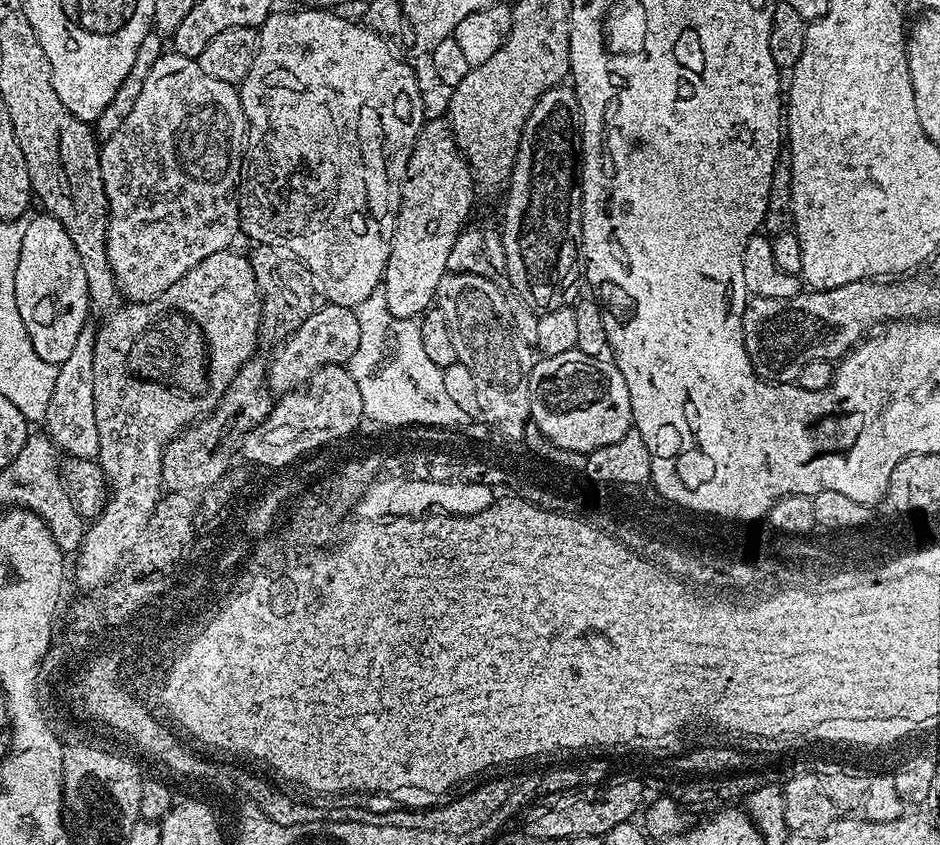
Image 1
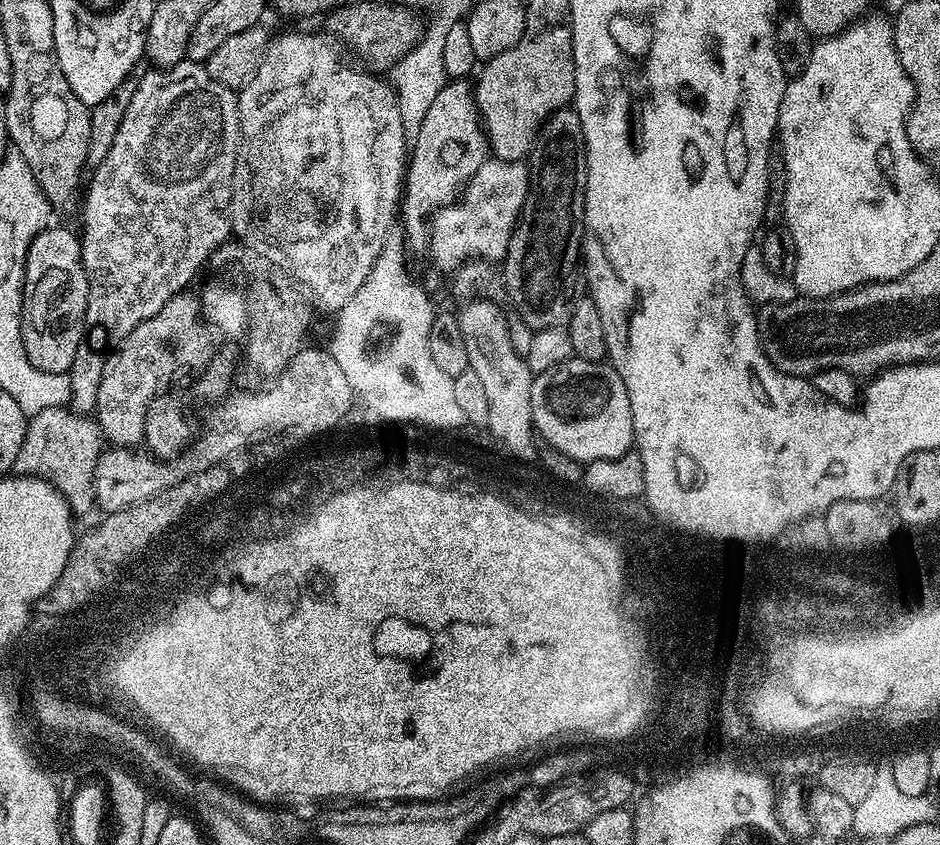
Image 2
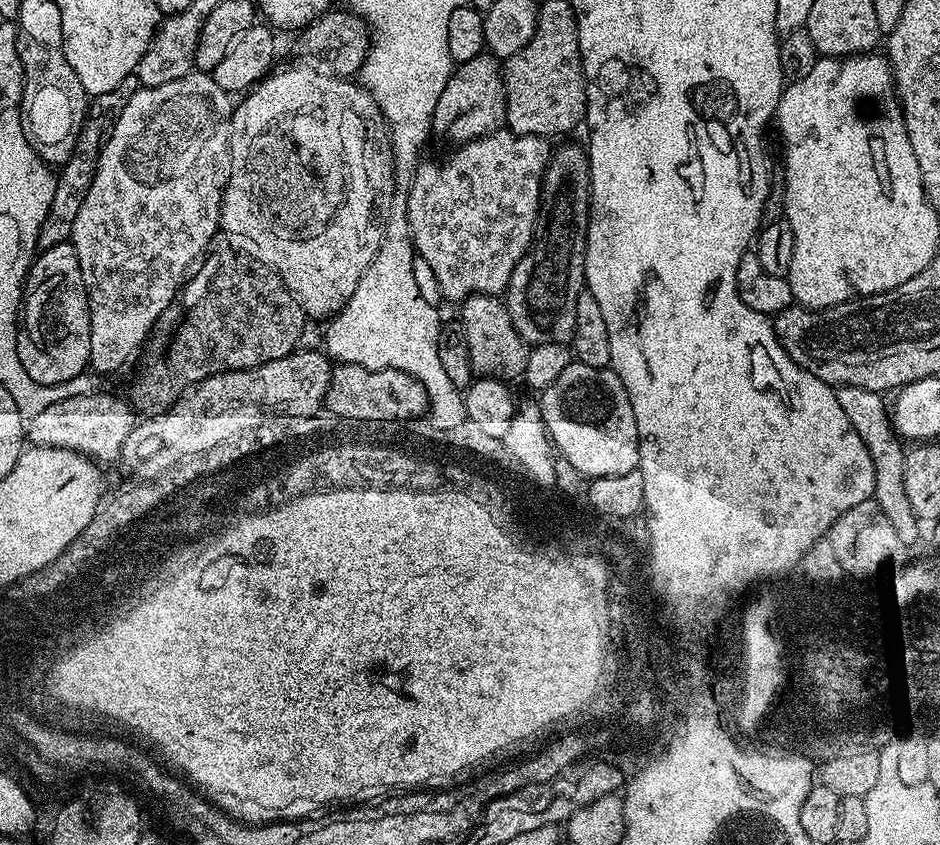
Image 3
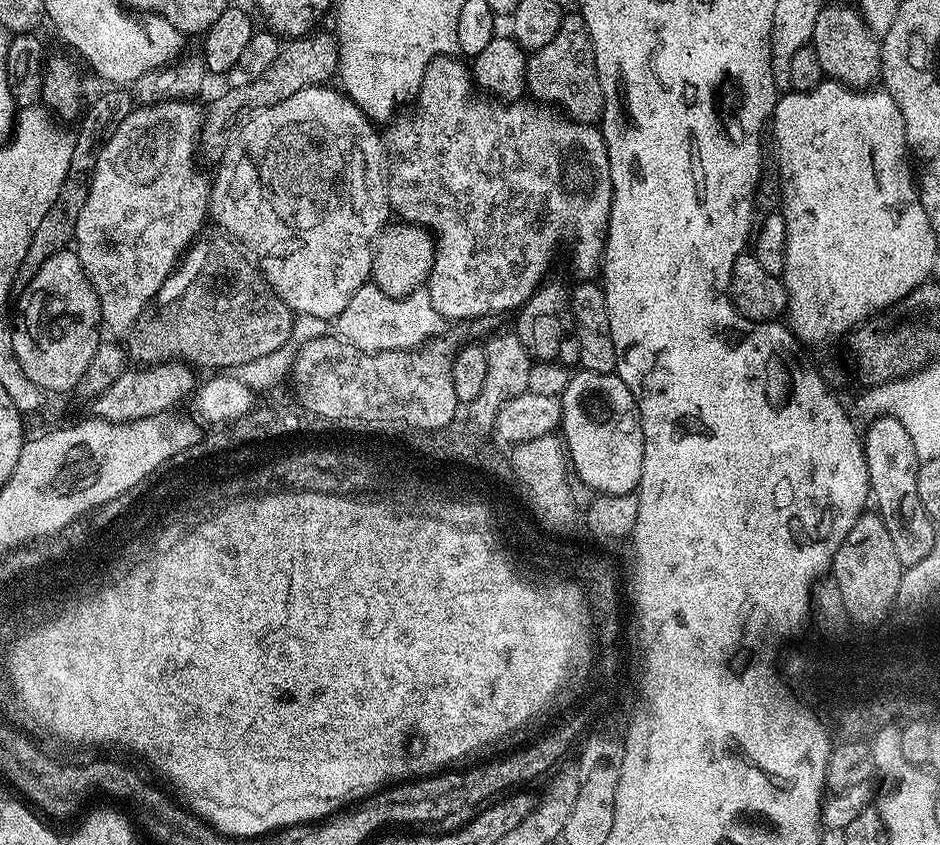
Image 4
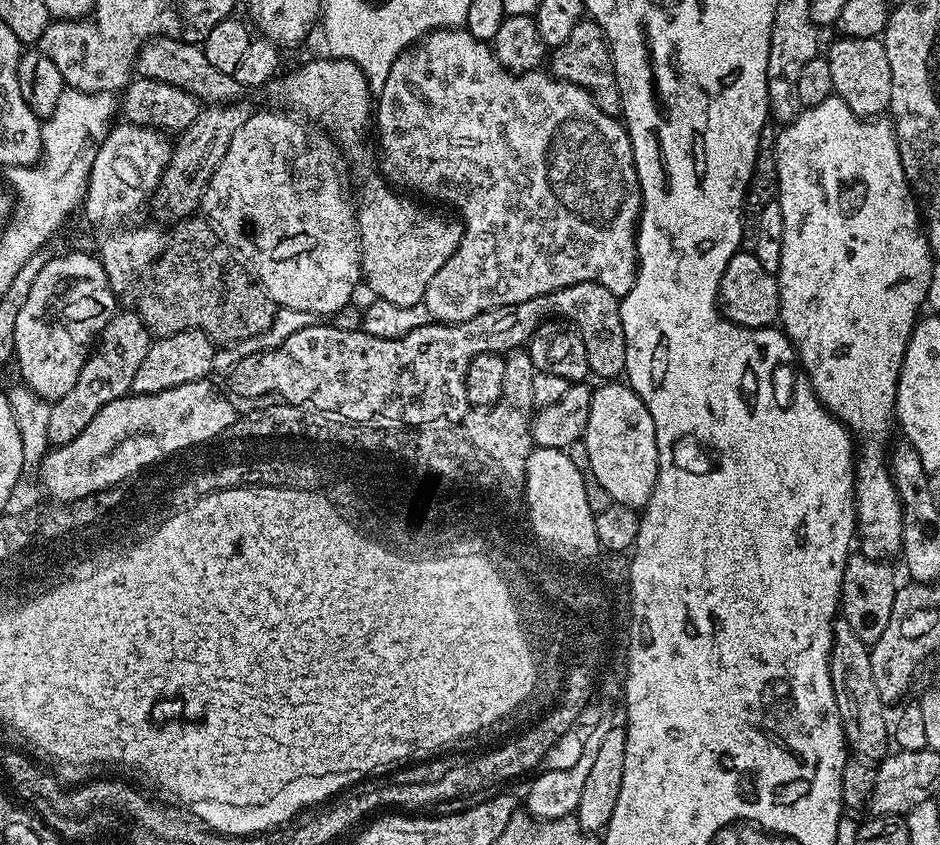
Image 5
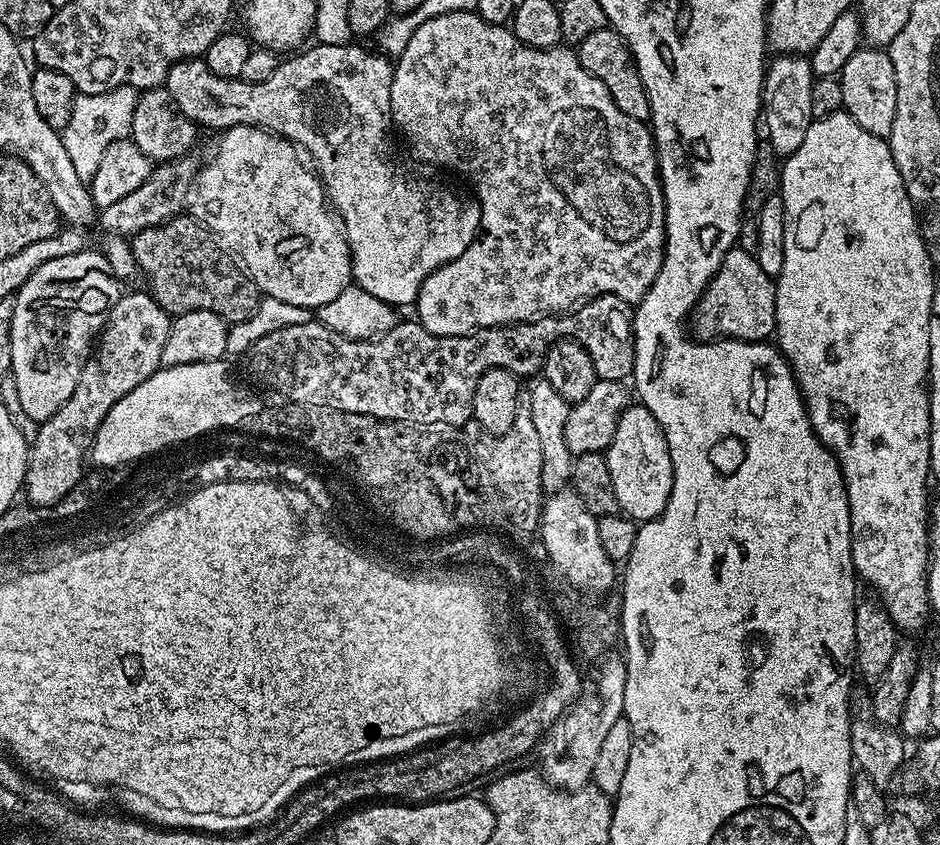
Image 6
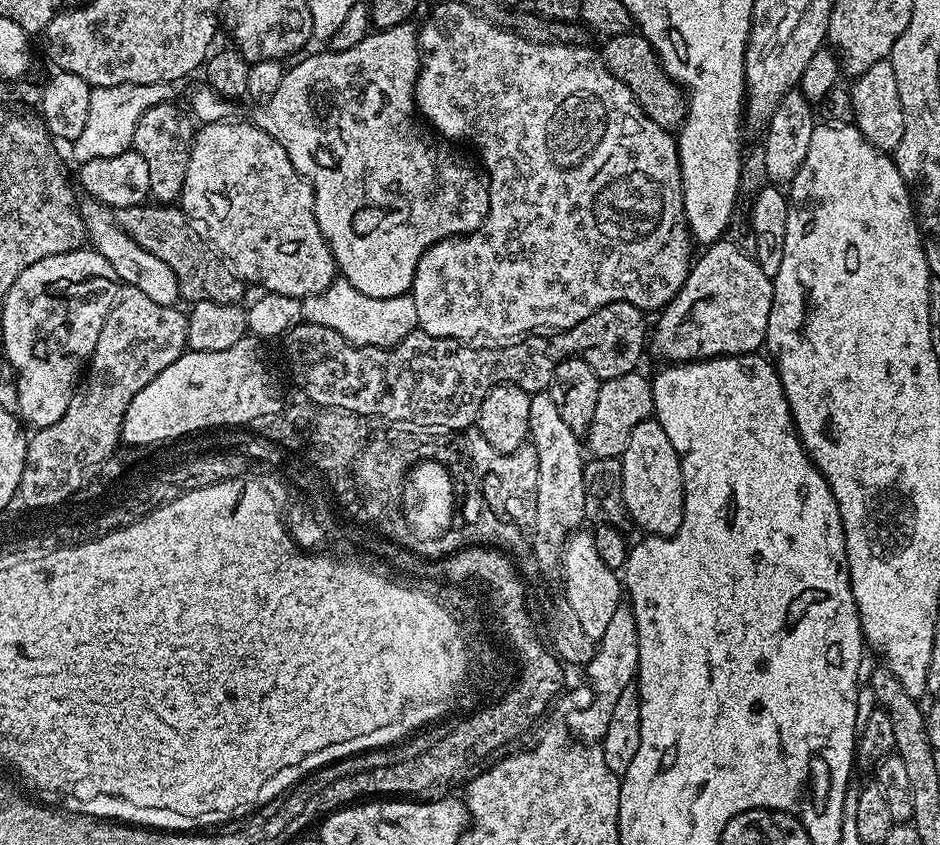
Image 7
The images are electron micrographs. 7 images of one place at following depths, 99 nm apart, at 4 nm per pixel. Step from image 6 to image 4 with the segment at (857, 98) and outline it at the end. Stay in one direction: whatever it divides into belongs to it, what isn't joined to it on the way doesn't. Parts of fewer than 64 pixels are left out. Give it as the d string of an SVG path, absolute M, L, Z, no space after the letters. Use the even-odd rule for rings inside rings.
M829 3L818 14L818 22L814 22L814 34L811 47L818 54L818 62L822 62L825 77L839 80L847 88L868 90L872 84L881 79L882 54L881 41L864 24L864 20L855 7L847 8L844 4Z

